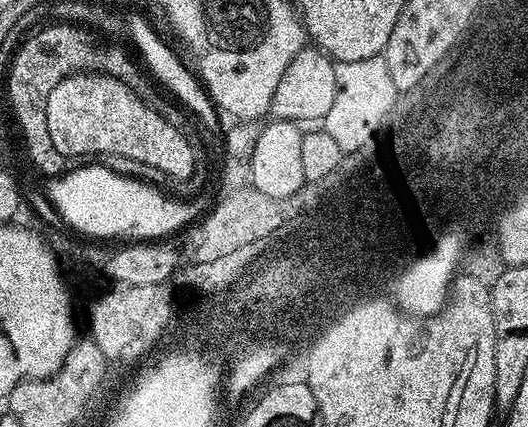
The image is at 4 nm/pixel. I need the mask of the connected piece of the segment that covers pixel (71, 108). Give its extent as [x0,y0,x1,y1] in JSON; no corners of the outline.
[45,72,197,180]

